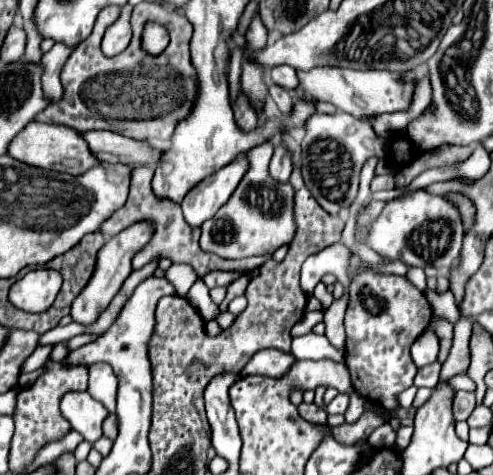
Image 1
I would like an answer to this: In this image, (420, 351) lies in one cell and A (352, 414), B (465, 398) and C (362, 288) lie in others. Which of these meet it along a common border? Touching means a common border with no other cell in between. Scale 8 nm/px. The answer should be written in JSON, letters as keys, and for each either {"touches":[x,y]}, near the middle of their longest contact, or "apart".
{"A":"apart","B":"apart","C":{"touches":[410,348]}}

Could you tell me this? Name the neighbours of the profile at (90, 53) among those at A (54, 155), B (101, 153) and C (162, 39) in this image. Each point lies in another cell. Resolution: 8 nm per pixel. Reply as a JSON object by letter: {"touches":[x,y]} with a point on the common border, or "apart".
{"A":{"touches":[58,124]},"B":{"touches":[124,136]},"C":{"touches":[141,33]}}

